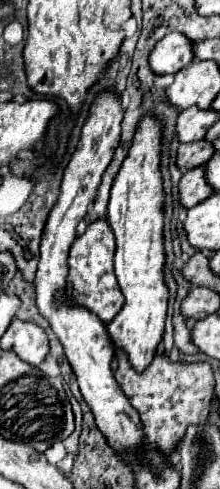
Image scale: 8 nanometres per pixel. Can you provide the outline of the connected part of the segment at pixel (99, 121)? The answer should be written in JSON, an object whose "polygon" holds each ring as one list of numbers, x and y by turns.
{"polygon":[[114,89,100,91,98,97,94,99,94,103,90,105,76,151,72,153,72,157,64,169,58,201,52,207,48,221,44,225,42,241,40,241,40,261,38,261,38,271,34,277,34,287,36,287,36,305,40,309,40,315,50,323,52,331,60,339,66,359,72,365,72,371,78,379,82,397,90,405,90,411,96,417,98,429,106,435,108,443,122,453,126,463,134,463,134,453,138,451,140,443,144,441,142,421,138,417,138,411,130,405,130,401,122,393,122,389,110,369,110,363,114,357,114,349,112,349,114,343,106,331,106,325,86,307,70,305,66,297,60,297,60,295,66,295,68,253,70,253,72,241,76,239,76,227,86,217,88,207,94,203,94,199,98,195,98,185,102,181,102,175,104,175,108,163,112,161,114,149,118,147,118,141,120,141,122,119,124,119,122,97]]}

